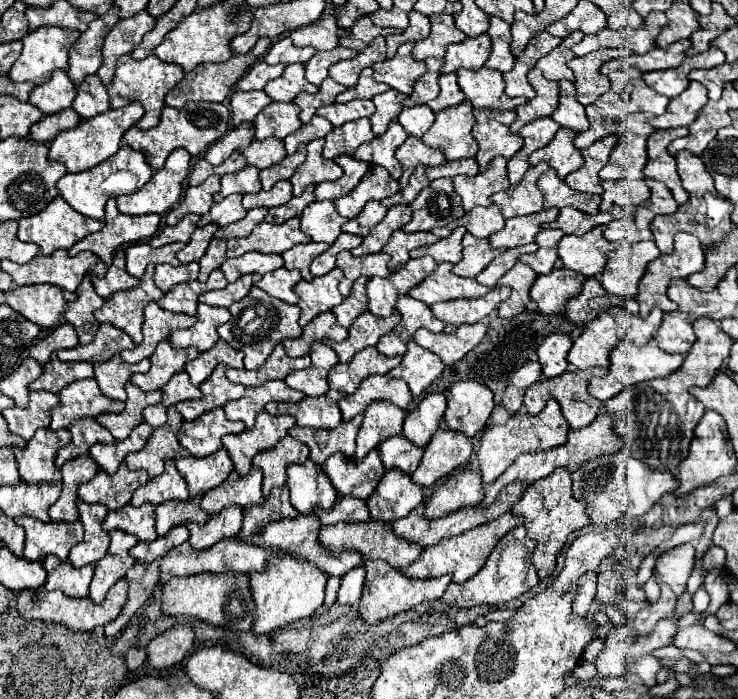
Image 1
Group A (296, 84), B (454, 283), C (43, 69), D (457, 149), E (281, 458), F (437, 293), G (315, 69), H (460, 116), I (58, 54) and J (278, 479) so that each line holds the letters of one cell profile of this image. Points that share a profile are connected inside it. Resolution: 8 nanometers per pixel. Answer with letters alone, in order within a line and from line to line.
A
B F
C I
D H
E J
G

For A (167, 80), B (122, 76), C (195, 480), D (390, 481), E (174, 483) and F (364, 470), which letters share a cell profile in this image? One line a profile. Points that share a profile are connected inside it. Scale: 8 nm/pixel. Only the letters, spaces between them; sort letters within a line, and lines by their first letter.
A B
C
D
E
F

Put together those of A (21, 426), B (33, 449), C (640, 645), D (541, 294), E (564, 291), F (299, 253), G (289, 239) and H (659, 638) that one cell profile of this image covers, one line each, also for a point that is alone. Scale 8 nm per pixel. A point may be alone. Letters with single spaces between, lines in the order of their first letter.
A
B
C H
D E
F
G

